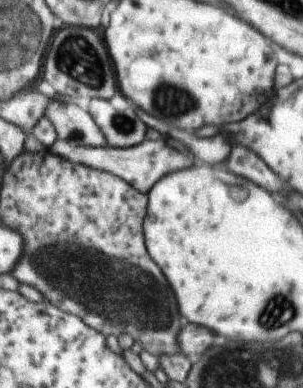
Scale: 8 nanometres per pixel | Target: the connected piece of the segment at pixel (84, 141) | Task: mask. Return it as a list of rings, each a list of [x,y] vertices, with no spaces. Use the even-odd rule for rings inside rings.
[[[71,101],[49,103],[49,109],[43,117],[49,117],[57,129],[59,142],[67,141],[71,145],[91,147],[107,146],[107,136],[95,121],[90,110],[81,109]]]

